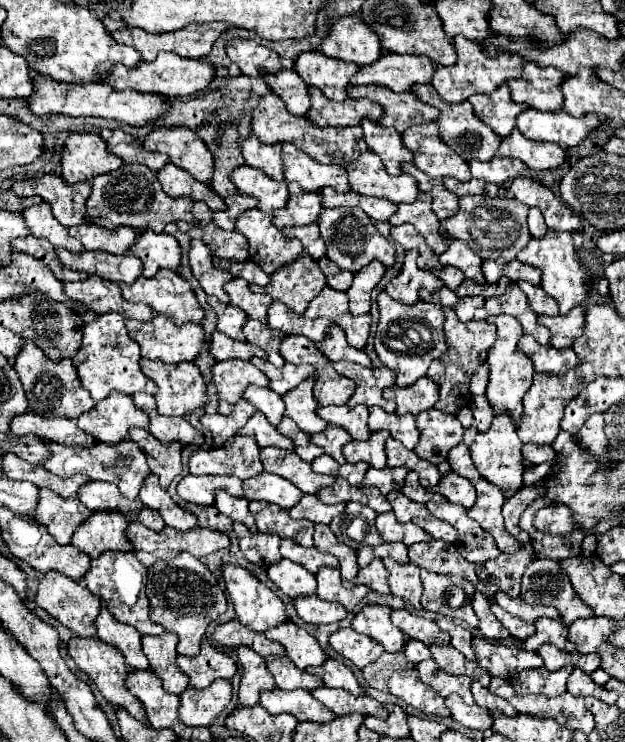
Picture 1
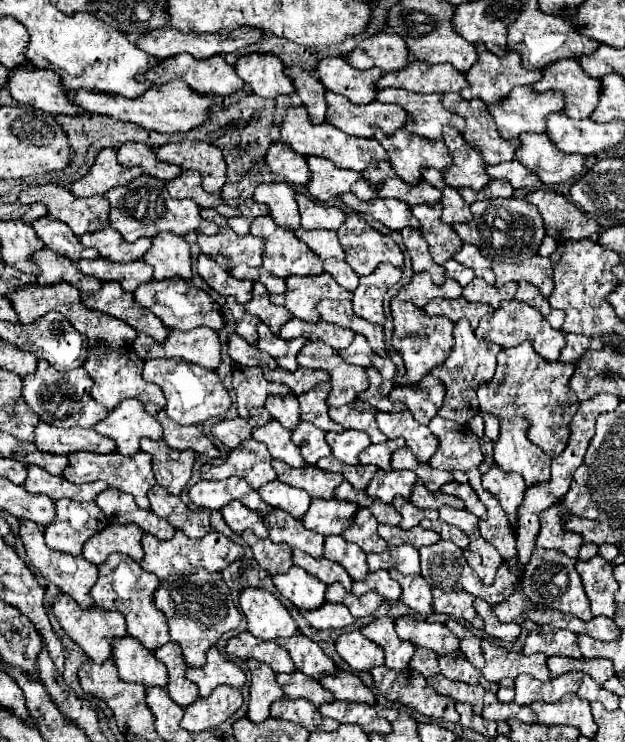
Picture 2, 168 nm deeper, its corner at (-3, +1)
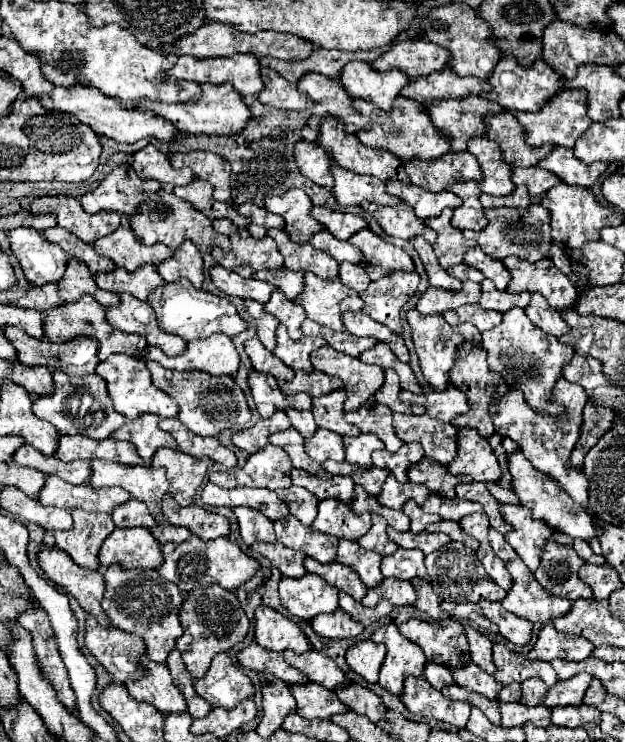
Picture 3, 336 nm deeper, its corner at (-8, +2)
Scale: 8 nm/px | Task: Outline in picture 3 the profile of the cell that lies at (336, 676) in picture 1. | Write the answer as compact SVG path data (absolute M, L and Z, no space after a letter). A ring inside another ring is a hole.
M348 684L344 688L336 690L336 696L354 712L358 712L360 716L366 716L368 720L372 720L374 724L380 722L380 718L384 718L386 714L386 706L382 704L382 700L368 688L358 686L358 684Z

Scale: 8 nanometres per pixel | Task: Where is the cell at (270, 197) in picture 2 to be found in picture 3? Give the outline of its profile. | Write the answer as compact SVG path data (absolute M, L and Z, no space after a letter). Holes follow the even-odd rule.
M290 188L284 194L270 196L266 200L266 210L284 218L284 232L292 238L292 242L308 242L312 234L324 230L320 222L310 216L312 200L300 188Z

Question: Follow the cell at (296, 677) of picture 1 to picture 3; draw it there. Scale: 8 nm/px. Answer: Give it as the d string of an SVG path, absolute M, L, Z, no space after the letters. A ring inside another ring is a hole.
M308 682L306 686L290 686L292 696L296 698L298 704L298 714L302 718L332 718L334 714L346 712L348 708L336 698L336 694L332 690L326 690L320 684Z

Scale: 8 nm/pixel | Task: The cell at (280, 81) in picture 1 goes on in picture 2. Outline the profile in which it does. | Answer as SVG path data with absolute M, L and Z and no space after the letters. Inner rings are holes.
M289 67L289 69L285 69L285 73L293 81L295 91L301 97L301 101L309 113L309 119L313 123L323 123L325 111L327 111L325 87L317 79L317 75L313 71L305 71L301 67Z

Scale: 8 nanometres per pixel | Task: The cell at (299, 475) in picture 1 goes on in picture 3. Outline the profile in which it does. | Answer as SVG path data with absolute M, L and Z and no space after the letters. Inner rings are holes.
M294 468L292 470L292 482L296 486L310 490L314 496L318 496L318 500L336 498L336 500L350 506L352 498L354 498L354 482L350 476L332 476L328 480L322 480L322 478L316 478L304 470Z

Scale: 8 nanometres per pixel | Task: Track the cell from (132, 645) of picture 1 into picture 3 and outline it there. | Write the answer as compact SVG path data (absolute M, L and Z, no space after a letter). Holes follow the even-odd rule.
M144 656L144 670L148 676L140 680L126 682L126 690L134 700L142 700L152 704L164 716L168 714L184 714L186 702L180 690L172 684L170 670L166 664L156 664Z

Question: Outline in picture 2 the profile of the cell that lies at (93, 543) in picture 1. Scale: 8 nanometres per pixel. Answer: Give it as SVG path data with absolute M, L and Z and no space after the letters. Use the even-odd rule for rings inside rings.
M111 523L83 545L83 557L93 565L101 565L111 553L125 553L131 559L141 561L141 537L143 531L135 527L135 523Z

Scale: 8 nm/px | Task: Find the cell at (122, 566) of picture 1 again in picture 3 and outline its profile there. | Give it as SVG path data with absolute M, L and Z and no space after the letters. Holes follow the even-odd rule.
M118 564L110 566L104 572L104 598L102 598L102 610L112 620L112 626L136 634L144 638L148 648L148 658L154 662L166 662L168 654L174 650L176 640L182 634L182 626L178 620L180 604L182 604L182 592L168 580L160 578L156 570L126 570Z

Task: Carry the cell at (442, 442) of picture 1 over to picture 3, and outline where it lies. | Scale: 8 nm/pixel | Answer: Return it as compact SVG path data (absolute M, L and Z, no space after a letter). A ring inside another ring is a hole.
M472 428L458 430L458 456L448 470L452 474L468 474L478 482L498 482L502 478L500 464L488 440Z

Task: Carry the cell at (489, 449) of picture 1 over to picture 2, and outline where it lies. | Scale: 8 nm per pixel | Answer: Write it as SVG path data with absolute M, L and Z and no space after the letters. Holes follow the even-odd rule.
M491 465L483 473L483 487L499 499L499 503L505 509L511 525L515 525L517 507L521 505L523 493L525 493L523 477L521 475L507 475L507 471L499 471L499 467Z

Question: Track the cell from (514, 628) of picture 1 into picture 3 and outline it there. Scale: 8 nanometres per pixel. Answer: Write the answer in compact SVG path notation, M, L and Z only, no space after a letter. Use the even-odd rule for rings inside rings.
M490 530L488 540L490 540L490 546L492 546L494 554L496 554L498 558L504 560L504 564L506 564L506 568L508 568L512 580L514 580L512 590L510 590L510 592L506 594L506 598L500 602L508 612L512 612L512 614L516 614L516 616L520 616L520 618L524 618L524 620L530 620L530 622L542 622L542 624L546 624L546 622L550 622L550 620L554 620L554 618L558 618L558 616L568 614L570 602L564 600L564 598L558 598L558 596L548 594L548 592L536 582L534 574L524 566L524 562L520 562L520 556L506 544L506 540L504 540L504 536L502 536L500 532Z

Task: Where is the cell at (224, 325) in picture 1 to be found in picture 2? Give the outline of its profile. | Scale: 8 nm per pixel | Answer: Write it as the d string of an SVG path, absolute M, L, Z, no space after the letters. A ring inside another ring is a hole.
M245 313L245 315L243 315L243 319L235 323L235 333L237 333L237 335L241 335L249 345L255 345L255 343L257 343L257 331L253 333L253 329L255 329L253 321L255 321L255 325L259 323L259 319L257 319L257 317L253 317L253 315Z

